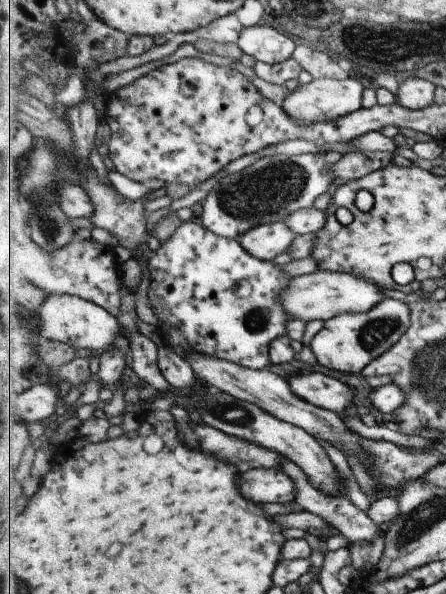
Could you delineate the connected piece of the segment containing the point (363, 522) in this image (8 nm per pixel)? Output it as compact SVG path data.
M301 468L297 469L295 473L291 473L291 479L293 479L295 485L298 486L298 496L295 502L303 507L304 510L321 517L321 519L328 525L331 525L331 527L338 529L351 544L359 543L359 541L371 543L371 541L375 541L377 537L381 537L382 532L385 532L385 529L382 527L377 527L377 523L371 519L368 512L359 509L348 496L329 497L321 493L308 480L307 474Z

